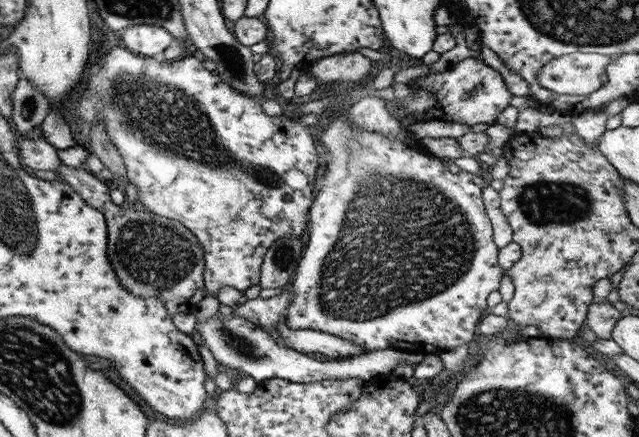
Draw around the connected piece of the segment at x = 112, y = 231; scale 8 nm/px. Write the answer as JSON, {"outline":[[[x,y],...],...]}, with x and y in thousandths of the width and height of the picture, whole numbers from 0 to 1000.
{"outline":[[[94,373],[91,389],[86,391],[94,398],[95,414],[108,423],[133,460],[136,471],[153,481],[163,494],[167,529],[167,590],[192,659],[197,659],[211,677],[247,677],[255,686],[263,721],[277,719],[277,714],[293,716],[293,709],[296,709],[293,686],[305,673],[308,659],[319,654],[316,634],[318,574],[305,540],[275,503],[241,492],[218,471],[202,469],[200,465],[188,474],[177,467],[177,462],[172,462],[171,421],[147,405],[130,380],[121,387],[105,387],[102,378]]]}

